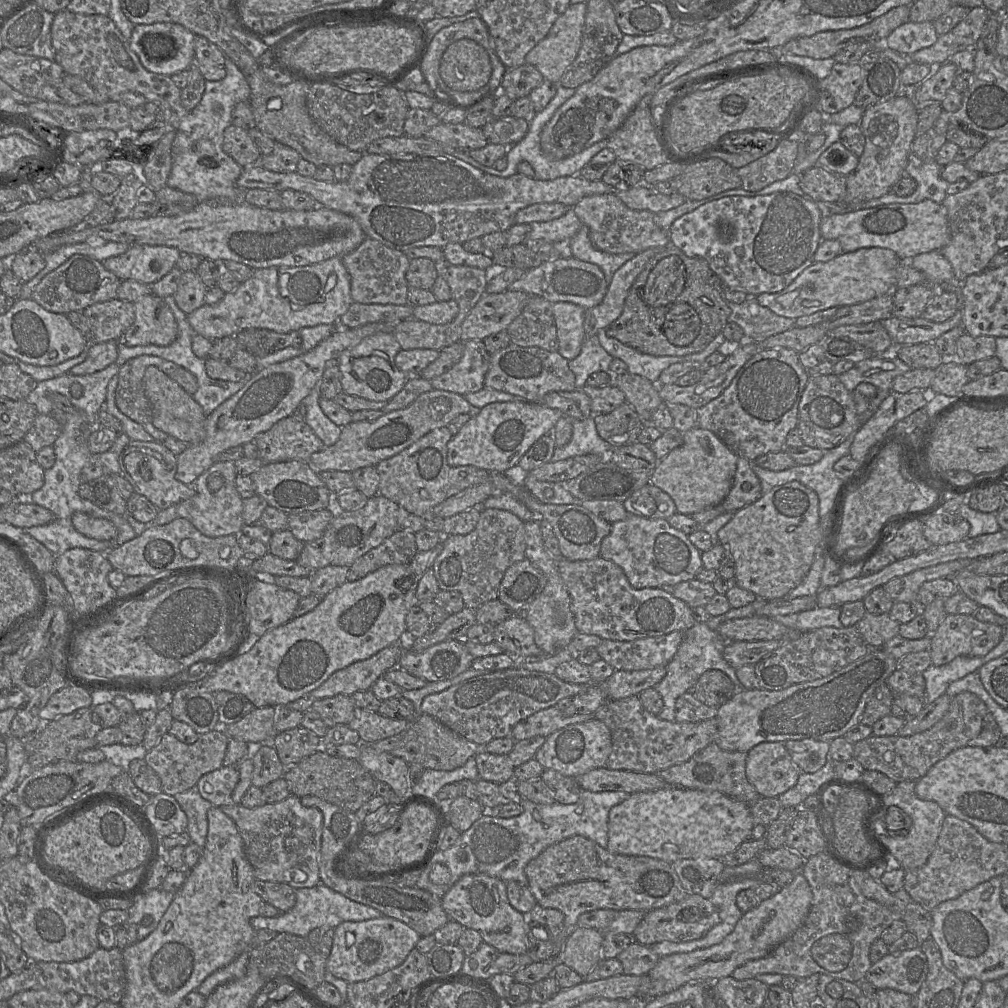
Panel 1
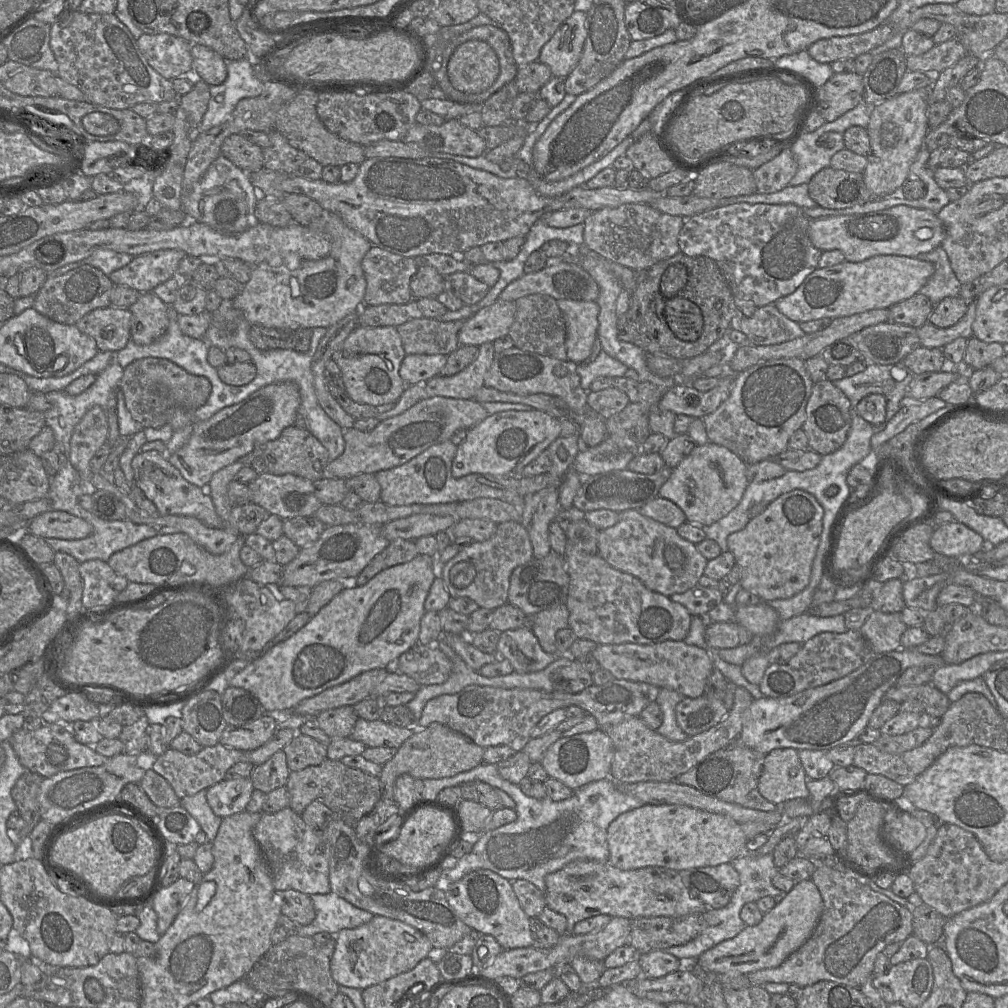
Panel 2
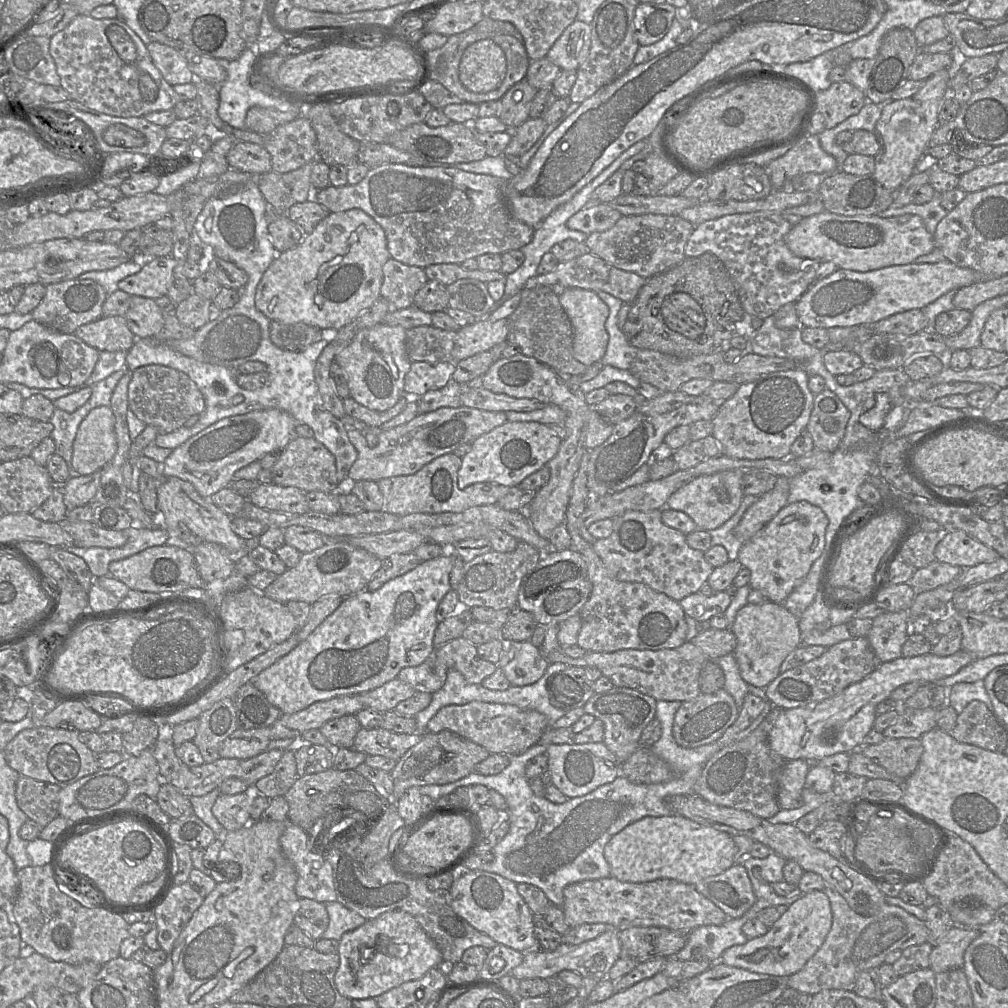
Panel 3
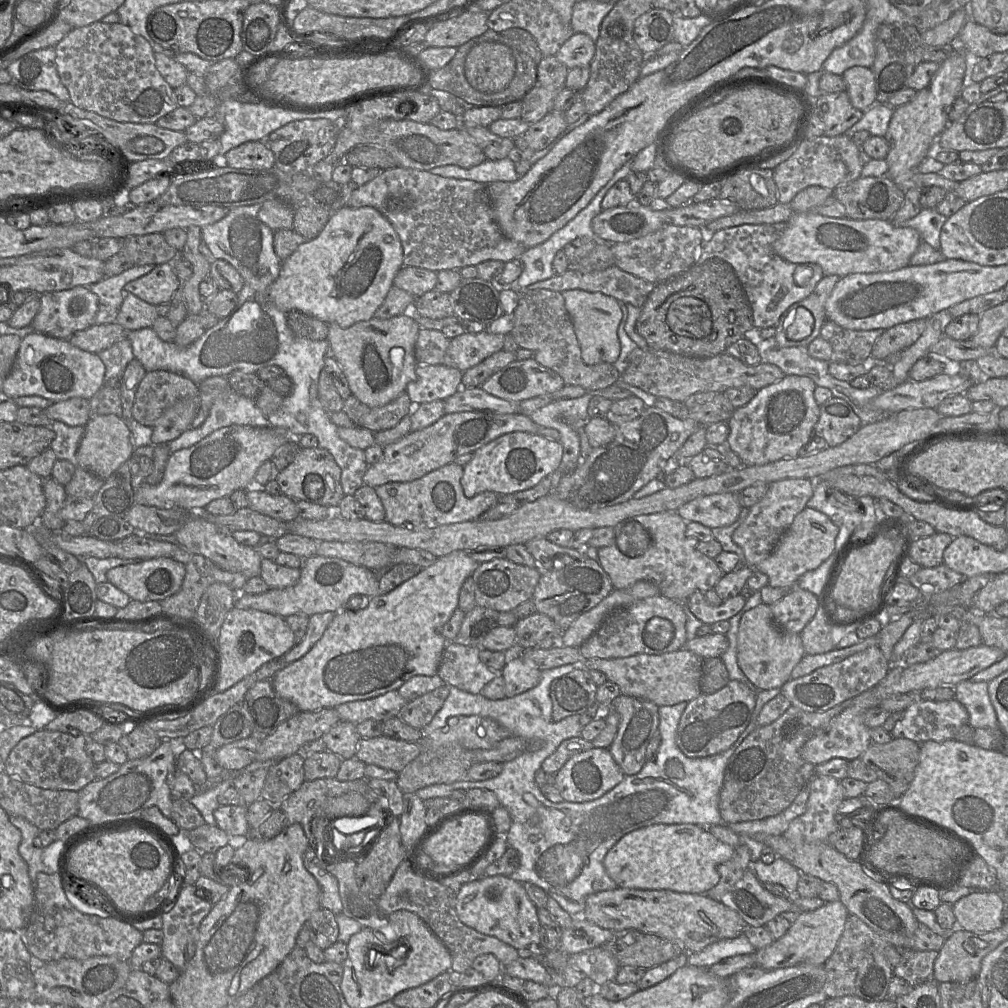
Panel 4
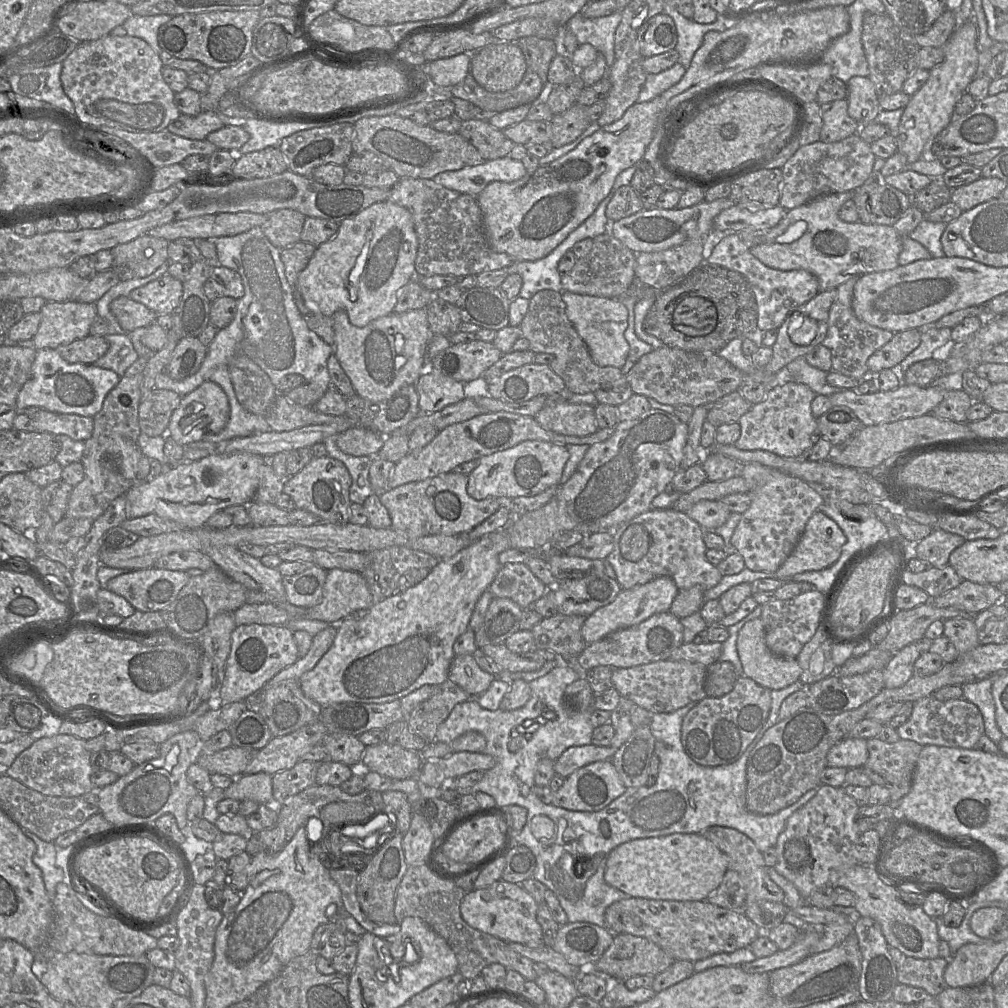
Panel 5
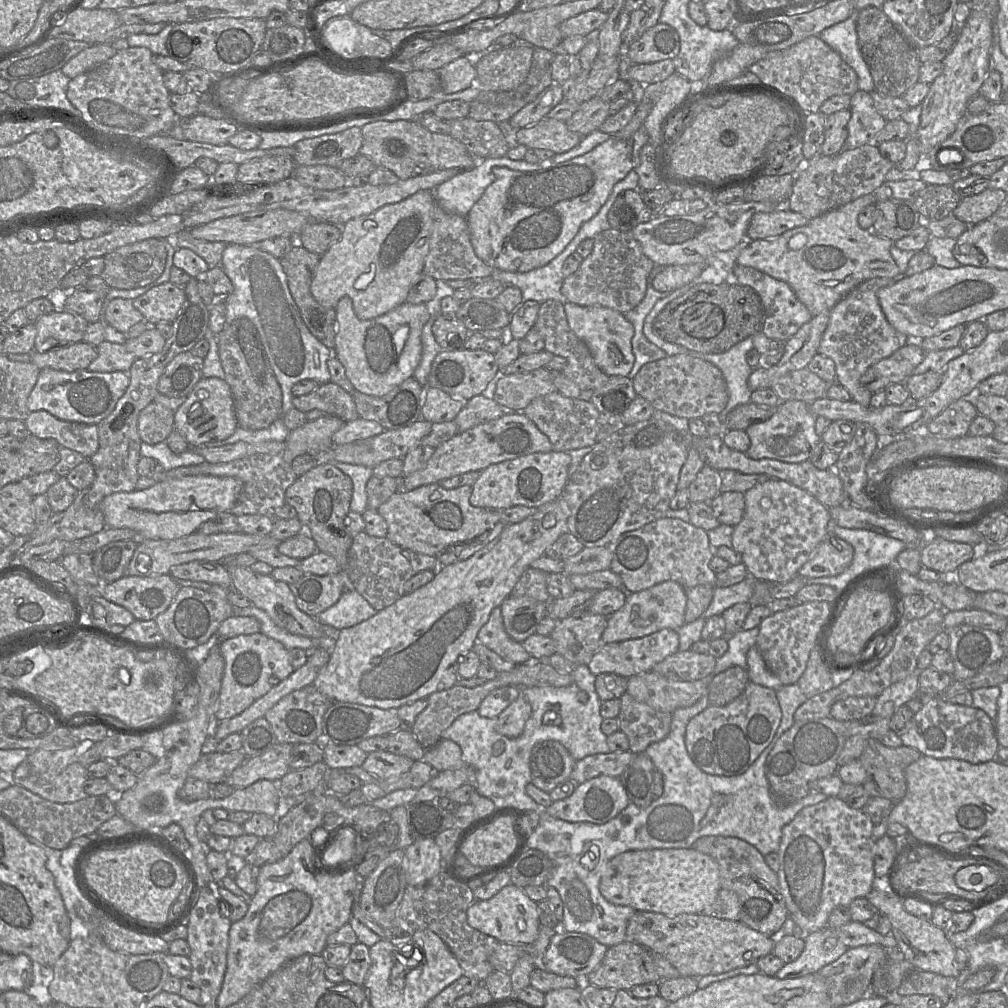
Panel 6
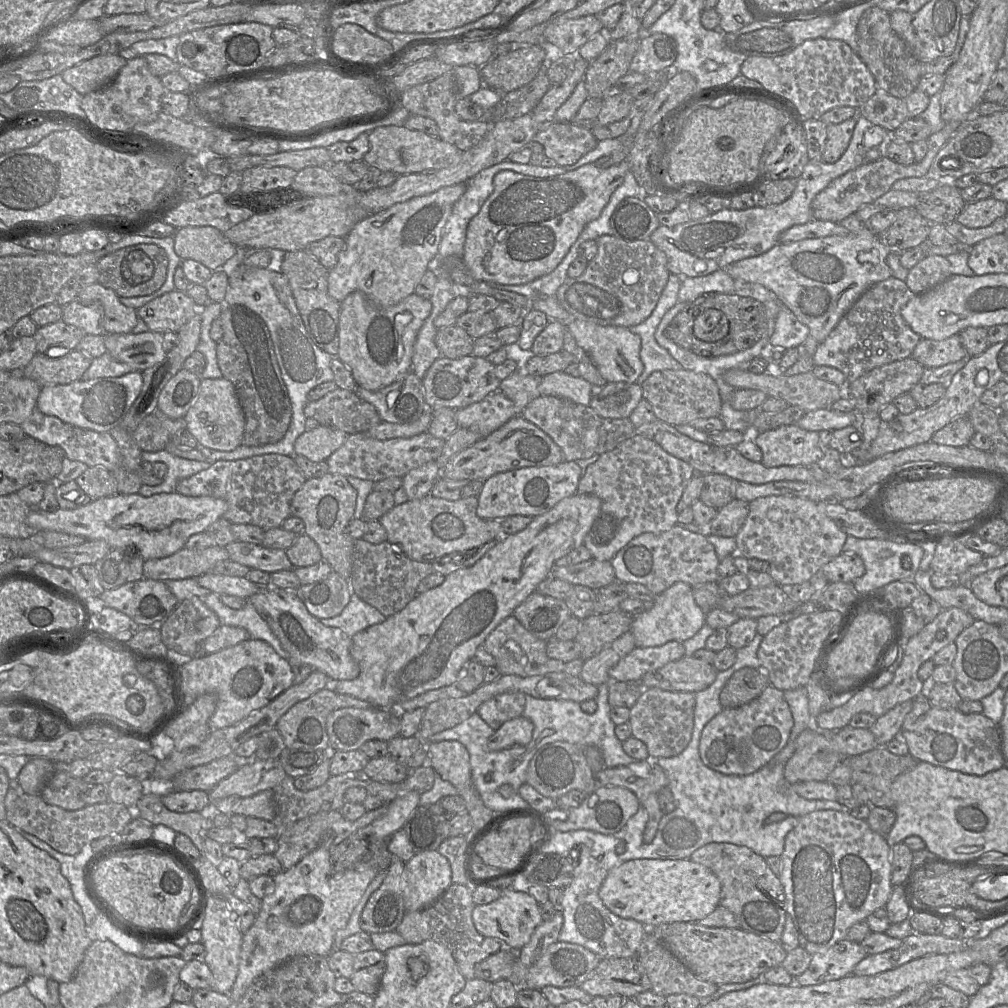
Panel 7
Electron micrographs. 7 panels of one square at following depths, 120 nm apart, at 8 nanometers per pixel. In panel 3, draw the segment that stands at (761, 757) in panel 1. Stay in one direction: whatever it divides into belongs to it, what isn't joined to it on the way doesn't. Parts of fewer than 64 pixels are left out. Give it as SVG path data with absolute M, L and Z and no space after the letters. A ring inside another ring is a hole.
M804 759L785 761L778 775L777 801L781 809L803 805L802 792L811 763Z

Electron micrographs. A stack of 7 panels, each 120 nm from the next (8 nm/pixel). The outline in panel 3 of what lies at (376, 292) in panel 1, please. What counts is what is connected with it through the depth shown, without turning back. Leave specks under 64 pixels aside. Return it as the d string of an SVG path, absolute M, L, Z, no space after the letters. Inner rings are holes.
M391 257L383 265L380 297L386 299L393 309L409 307L413 305L417 291L428 280L423 268L404 264Z

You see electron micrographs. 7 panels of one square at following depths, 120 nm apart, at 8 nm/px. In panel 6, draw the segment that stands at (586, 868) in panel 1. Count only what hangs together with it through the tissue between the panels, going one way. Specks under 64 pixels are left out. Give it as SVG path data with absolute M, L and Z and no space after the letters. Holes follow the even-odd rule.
M636 911L629 919L626 940L637 943L668 960L682 976L701 977L729 972L773 953L774 938L758 932L741 921L700 914L669 917L661 913Z

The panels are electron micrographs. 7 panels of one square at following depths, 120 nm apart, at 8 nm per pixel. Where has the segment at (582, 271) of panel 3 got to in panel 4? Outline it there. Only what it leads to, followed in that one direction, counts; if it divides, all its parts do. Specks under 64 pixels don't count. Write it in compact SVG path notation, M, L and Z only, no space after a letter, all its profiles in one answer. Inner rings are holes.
M613 265L605 270L589 273L567 269L563 274L554 275L522 288L519 295L535 289L547 289L560 293L579 289L600 292L619 302L641 308L654 287L655 284L650 281L636 277Z

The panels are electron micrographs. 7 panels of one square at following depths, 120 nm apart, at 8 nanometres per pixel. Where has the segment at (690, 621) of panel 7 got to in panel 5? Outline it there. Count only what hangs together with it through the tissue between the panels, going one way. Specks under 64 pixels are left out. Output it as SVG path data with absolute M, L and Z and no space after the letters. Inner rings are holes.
M667 576L657 577L629 590L622 590L613 602L597 609L586 617L581 629L582 637L586 644L591 644L612 632L637 625L654 614L670 611L672 602L678 593L677 585Z

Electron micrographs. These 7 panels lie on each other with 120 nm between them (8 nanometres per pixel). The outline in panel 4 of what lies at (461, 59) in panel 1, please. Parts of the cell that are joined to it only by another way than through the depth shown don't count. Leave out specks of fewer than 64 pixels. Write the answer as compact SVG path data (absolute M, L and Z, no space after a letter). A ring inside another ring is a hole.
M482 42L466 56L464 74L468 83L482 93L505 89L515 74L512 49L498 42Z

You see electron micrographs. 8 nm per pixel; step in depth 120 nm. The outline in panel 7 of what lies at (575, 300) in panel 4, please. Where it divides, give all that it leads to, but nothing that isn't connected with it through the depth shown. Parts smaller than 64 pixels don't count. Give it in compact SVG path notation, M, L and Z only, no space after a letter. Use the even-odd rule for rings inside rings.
M576 318L568 328L607 382L636 383L644 369L640 359L641 339L637 334L624 326L602 326Z

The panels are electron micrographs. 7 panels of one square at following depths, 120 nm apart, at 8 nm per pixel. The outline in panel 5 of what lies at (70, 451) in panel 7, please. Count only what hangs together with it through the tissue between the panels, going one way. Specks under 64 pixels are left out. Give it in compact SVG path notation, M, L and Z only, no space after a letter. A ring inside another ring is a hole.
M40 409L31 419L35 425L35 431L67 435L73 440L85 442L93 432L93 417Z

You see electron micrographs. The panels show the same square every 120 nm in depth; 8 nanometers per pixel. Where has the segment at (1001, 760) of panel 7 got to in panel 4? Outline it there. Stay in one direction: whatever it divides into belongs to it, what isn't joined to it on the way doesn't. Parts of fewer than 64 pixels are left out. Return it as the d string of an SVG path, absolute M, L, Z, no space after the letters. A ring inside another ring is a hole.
M918 697L905 709L903 718L896 723L891 735L893 738L907 738L919 744L926 741L944 742L954 739L960 728L966 724L969 724L968 711L957 700L934 702Z

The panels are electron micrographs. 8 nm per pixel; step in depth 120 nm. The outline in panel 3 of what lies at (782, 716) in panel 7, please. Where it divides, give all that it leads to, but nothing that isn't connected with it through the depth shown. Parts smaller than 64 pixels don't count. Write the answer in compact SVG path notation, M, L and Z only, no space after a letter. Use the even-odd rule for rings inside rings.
M724 688L712 694L701 693L690 701L682 702L676 712L673 724L674 739L678 745L685 748L713 743L737 720L739 711L733 697Z

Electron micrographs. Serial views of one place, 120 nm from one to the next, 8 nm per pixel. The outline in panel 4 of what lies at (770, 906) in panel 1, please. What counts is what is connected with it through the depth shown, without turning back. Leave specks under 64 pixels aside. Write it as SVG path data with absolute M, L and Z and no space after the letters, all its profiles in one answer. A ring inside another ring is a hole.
M840 900L825 902L821 907L812 911L801 911L785 935L774 940L771 945L756 950L754 953L755 967L777 969L799 964L823 965L835 950L844 931L848 915L848 910Z

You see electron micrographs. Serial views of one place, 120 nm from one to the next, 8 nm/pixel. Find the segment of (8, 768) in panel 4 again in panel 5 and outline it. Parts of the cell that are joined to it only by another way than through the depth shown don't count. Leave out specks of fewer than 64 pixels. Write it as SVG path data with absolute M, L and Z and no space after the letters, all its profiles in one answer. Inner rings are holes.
M69 734L40 738L17 756L6 775L49 796L76 797L94 791L91 753L85 748L85 742Z

